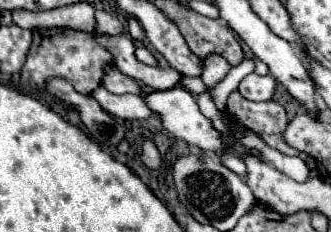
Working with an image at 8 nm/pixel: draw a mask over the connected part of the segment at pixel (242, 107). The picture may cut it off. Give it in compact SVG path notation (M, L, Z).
M233 92L227 100L227 110L231 118L239 120L251 132L255 132L267 146L279 150L285 156L299 156L299 152L285 144L283 132L289 124L285 108L275 100L249 102L239 92Z

